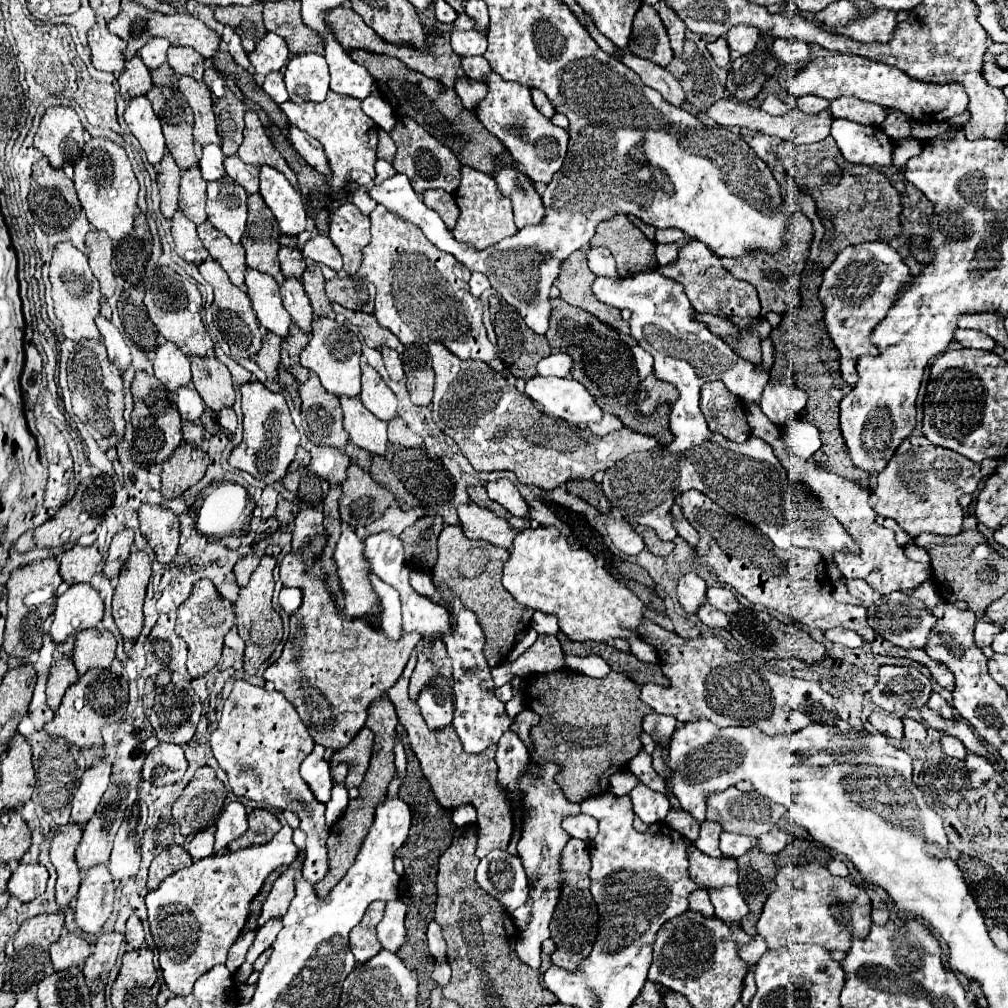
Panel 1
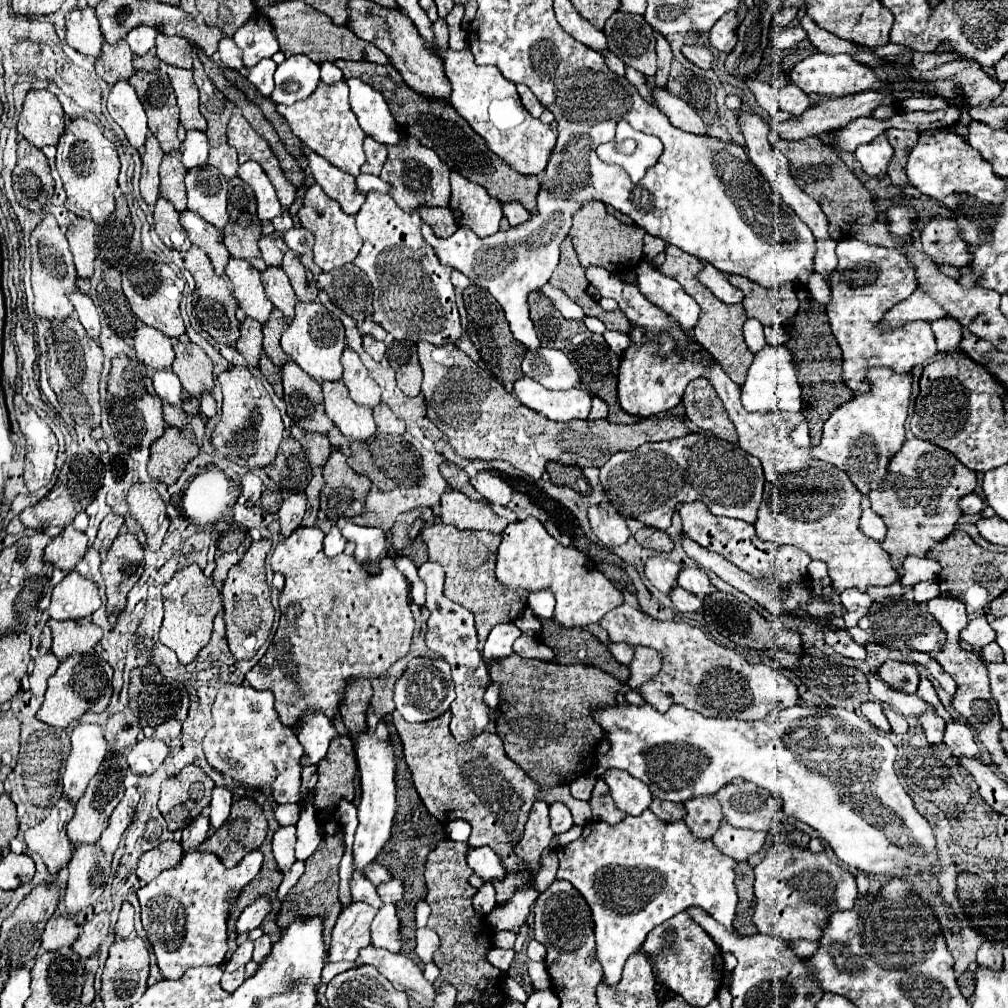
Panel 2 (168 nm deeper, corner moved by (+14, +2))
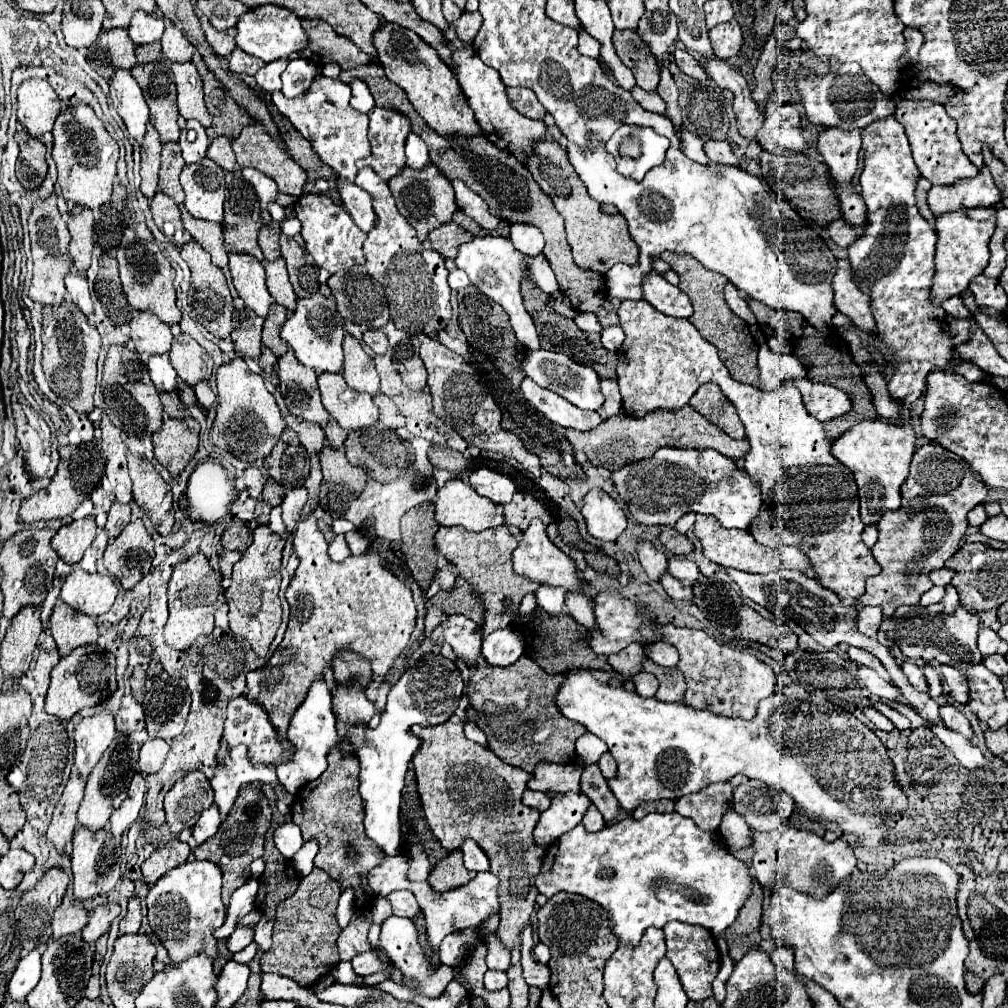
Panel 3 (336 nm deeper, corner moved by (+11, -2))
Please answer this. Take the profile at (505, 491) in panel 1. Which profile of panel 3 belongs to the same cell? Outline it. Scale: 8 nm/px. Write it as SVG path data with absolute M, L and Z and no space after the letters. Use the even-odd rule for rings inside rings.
M478 468L470 472L468 482L478 494L490 498L494 504L508 504L512 500L512 494L516 492L516 486L508 476L490 468Z

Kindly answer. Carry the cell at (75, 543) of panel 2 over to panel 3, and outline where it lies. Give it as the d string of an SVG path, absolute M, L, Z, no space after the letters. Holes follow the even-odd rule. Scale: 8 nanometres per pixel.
M92 518L74 520L68 526L62 526L52 538L52 548L66 564L76 564L82 560L84 552L90 548L96 536L96 524Z

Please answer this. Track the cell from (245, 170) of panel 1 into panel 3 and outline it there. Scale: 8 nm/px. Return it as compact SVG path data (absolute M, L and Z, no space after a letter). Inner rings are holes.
M226 138L212 140L212 144L208 146L208 154L206 156L210 160L214 160L226 172L232 172L236 168L236 158L234 158L234 152L232 152L230 140L226 140Z

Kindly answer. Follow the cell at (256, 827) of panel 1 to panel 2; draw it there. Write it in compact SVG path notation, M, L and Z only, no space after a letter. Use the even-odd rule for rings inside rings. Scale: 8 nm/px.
M243 796L237 802L233 802L229 820L219 830L215 830L213 836L209 836L199 848L219 856L219 860L225 864L225 868L233 868L243 860L245 854L249 854L251 850L257 850L261 846L261 842L265 840L265 836L267 836L267 820L263 816L263 808L253 798Z

